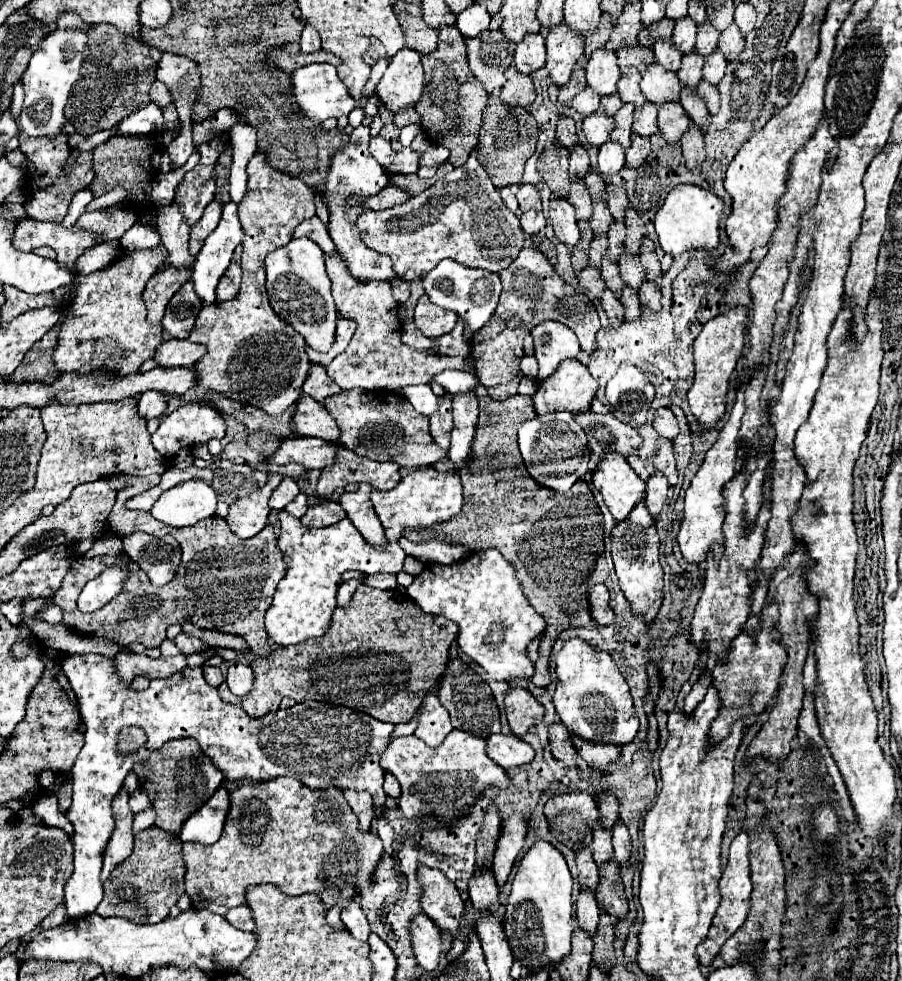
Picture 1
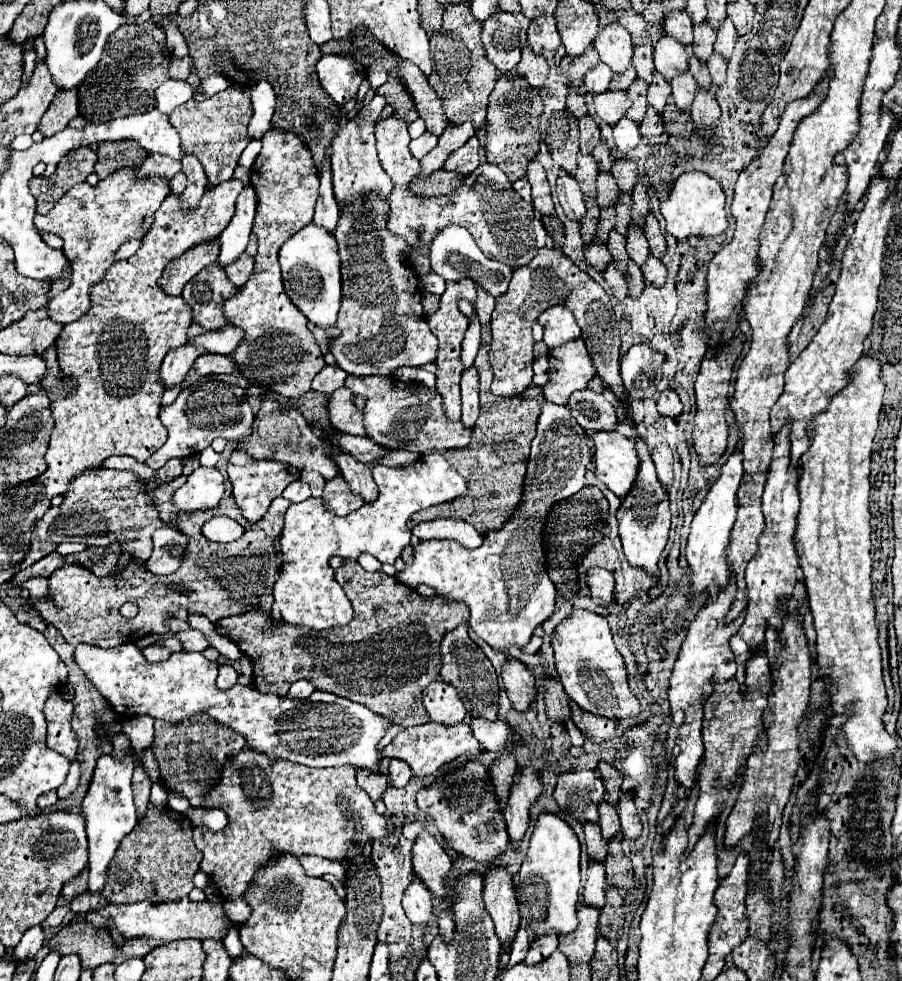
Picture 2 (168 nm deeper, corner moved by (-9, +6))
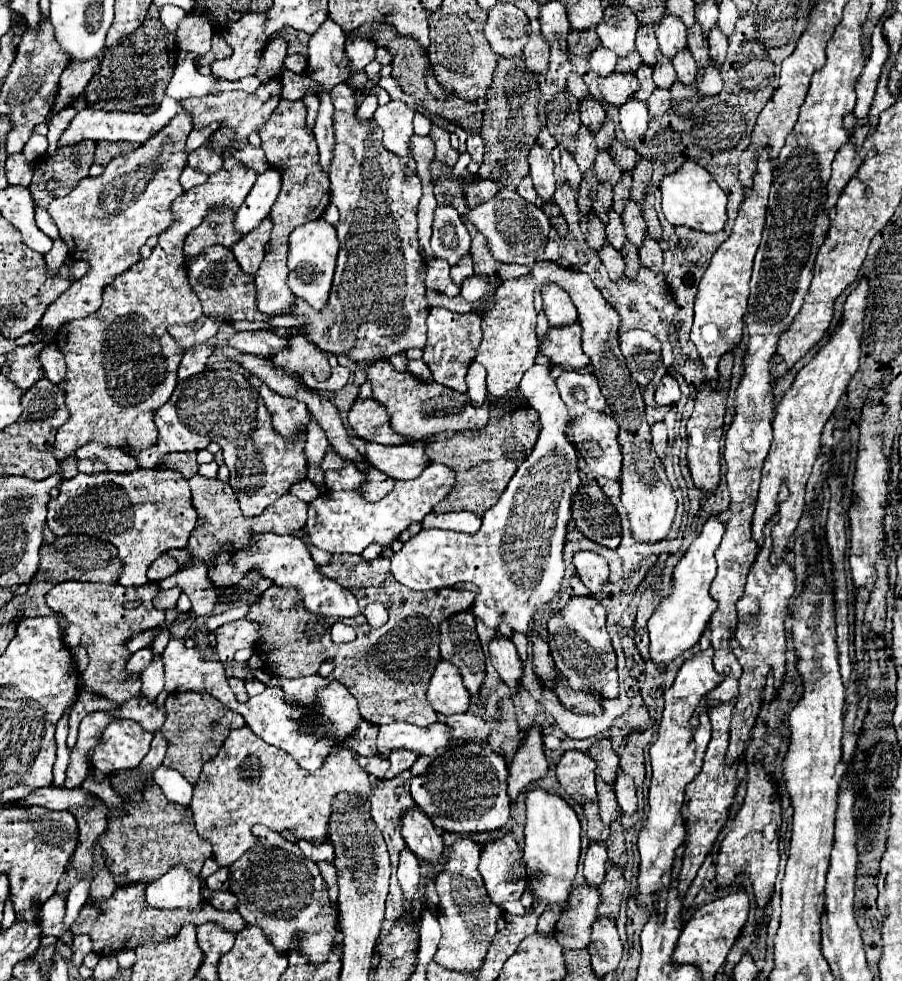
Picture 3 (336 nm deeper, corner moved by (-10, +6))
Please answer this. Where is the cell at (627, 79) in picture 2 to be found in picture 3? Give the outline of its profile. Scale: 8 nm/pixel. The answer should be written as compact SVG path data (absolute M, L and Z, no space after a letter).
M633 49L633 51L631 51L627 57L619 59L619 63L617 63L617 71L635 71L639 65L641 65L639 53Z

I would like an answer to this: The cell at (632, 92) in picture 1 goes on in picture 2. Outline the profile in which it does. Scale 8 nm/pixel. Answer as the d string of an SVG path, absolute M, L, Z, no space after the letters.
M640 45L634 49L632 65L638 73L638 79L650 83L654 77L654 63L652 63L652 45Z

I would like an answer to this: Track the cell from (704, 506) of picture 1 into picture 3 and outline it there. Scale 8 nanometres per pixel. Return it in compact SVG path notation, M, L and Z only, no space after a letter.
M711 515L703 527L703 533L691 543L691 547L687 549L683 559L677 563L677 567L673 571L671 595L667 595L657 605L655 613L649 619L649 637L651 637L649 653L651 653L651 659L663 669L699 641L699 637L707 629L711 615L717 609L717 603L709 595L709 587L717 573L715 549L719 547L723 533L725 533L725 523L719 521L717 515Z

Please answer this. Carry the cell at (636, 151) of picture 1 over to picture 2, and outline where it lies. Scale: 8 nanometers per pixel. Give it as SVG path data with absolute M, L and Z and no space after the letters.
M648 107L642 123L640 123L640 135L650 139L650 137L656 137L664 131L664 125L662 125L662 117L660 113L656 113L652 107Z

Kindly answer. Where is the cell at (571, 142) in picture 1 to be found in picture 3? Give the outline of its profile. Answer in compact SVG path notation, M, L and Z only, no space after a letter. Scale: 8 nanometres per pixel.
M569 73L567 77L567 89L577 97L577 99L583 99L589 91L587 91L587 85L583 81L583 77L579 73Z

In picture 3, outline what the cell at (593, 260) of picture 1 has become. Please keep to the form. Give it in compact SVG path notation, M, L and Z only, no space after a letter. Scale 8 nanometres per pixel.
M599 183L597 187L597 197L593 203L593 211L597 213L597 217L605 223L607 221L607 211L611 209L613 203L613 191L611 191L611 183Z

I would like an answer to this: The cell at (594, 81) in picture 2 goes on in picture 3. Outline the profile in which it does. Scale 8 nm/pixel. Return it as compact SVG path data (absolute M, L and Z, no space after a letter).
M605 47L595 49L589 55L589 65L593 71L597 71L599 75L609 75L615 71L615 63L617 63L617 55L613 51L607 51Z

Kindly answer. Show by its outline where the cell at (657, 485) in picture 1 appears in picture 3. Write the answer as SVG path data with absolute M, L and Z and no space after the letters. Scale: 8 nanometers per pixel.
M657 421L651 425L651 435L653 435L653 447L661 459L665 459L665 449L667 449L667 429L663 421Z

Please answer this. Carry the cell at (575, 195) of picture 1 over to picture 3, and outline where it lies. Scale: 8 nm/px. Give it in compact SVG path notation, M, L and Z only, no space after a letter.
M581 125L577 131L577 149L575 149L575 161L581 169L581 173L585 173L589 167L593 167L595 155L597 155L597 145L595 145L593 133L585 125Z

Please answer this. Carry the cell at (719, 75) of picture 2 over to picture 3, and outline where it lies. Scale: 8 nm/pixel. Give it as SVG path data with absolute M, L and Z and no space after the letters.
M715 25L711 27L707 39L709 39L709 49L711 49L711 59L717 65L721 65L727 55L727 37L723 37L723 31L719 31L719 25Z

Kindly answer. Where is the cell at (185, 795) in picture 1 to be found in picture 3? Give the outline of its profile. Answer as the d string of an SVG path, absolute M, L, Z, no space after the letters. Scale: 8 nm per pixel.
M199 693L169 695L165 707L167 707L167 721L161 731L169 741L169 749L163 759L163 765L177 769L191 785L195 785L203 763L217 755L217 751L223 745L223 739L227 739L227 735L233 729L243 727L245 719L239 713L223 707L223 703L219 703L213 695L199 695Z

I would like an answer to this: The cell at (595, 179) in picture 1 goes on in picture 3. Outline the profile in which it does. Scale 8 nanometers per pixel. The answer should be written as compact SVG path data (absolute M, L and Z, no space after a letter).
M607 117L607 119L603 121L603 125L601 125L601 129L595 133L595 143L597 143L599 149L609 149L609 143L611 143L613 137L615 137L615 125L613 125L613 121Z

